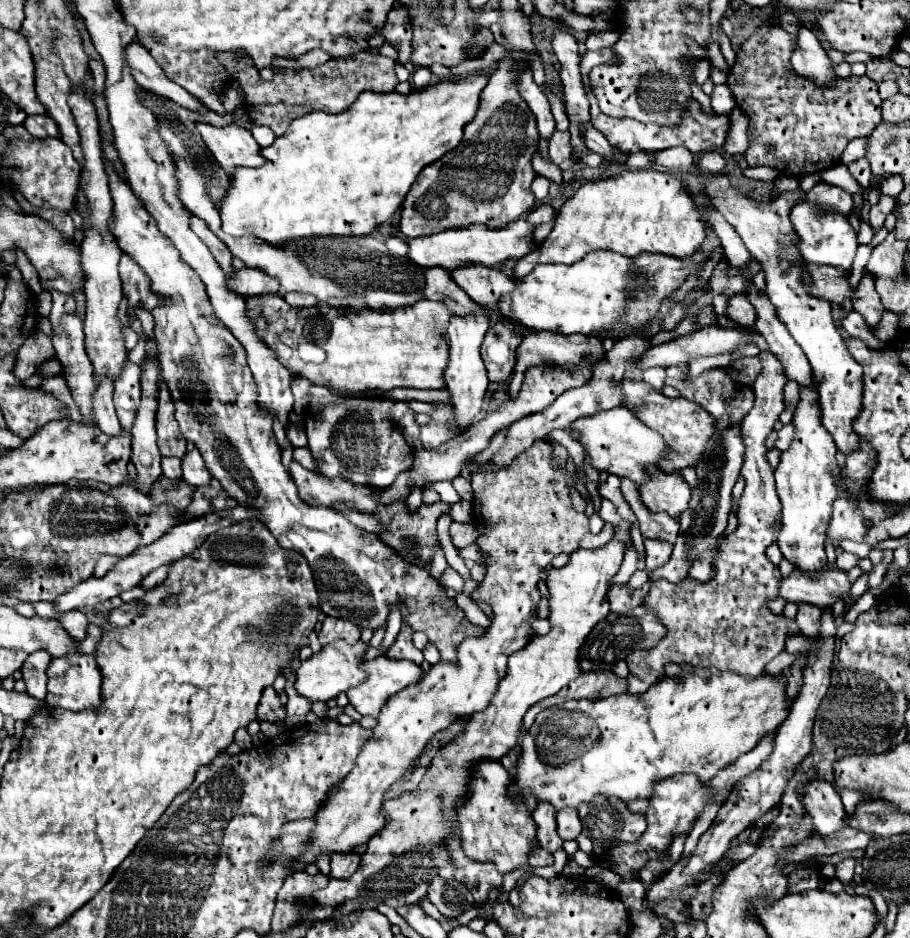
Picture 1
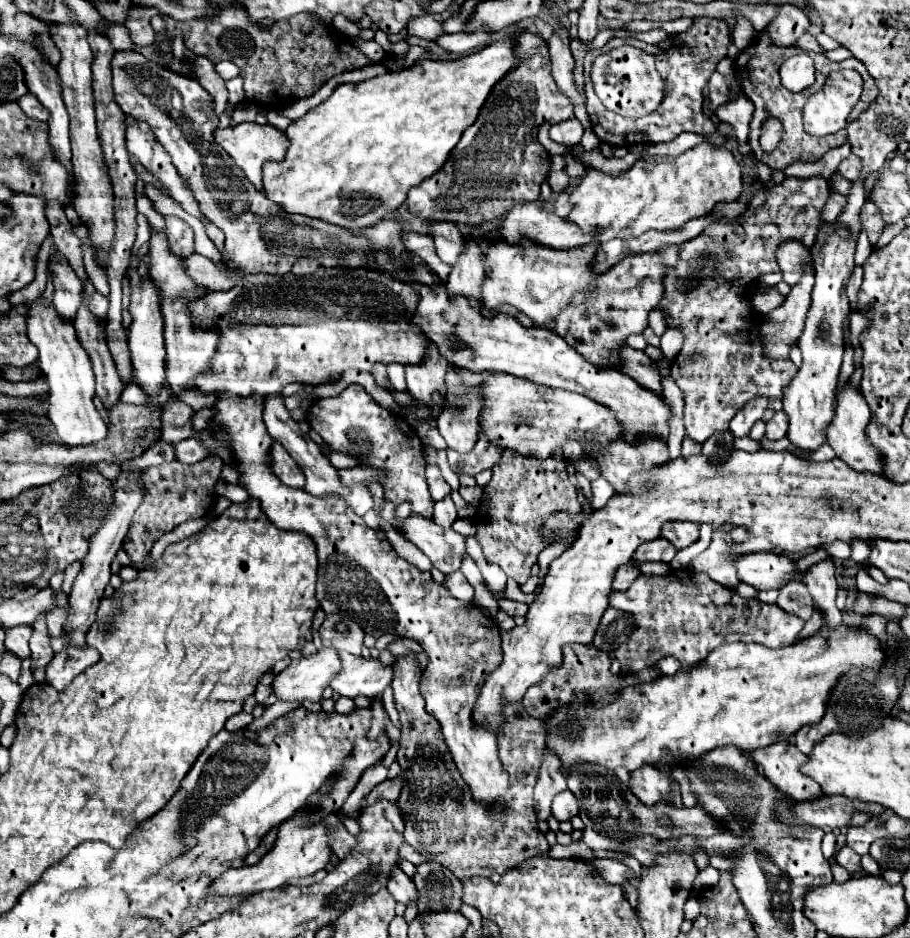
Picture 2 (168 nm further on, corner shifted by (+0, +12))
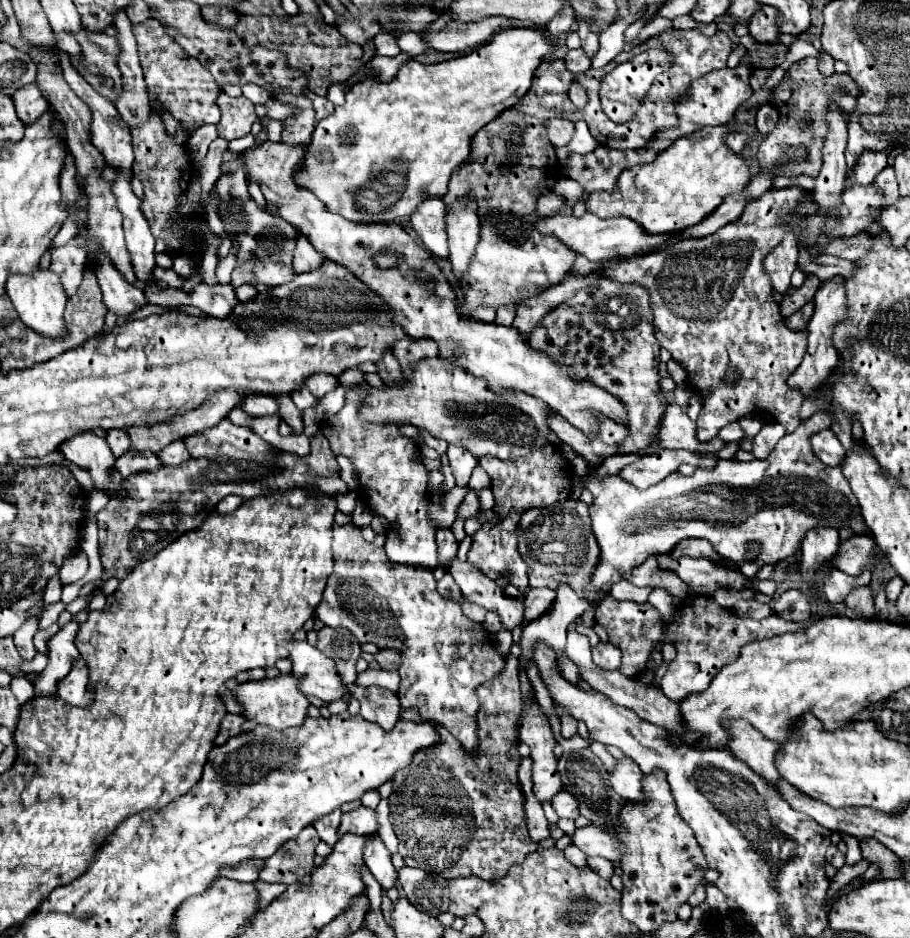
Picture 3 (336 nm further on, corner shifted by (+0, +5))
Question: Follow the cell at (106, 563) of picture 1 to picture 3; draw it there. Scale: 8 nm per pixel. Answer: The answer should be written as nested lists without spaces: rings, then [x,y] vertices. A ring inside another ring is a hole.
[[[62,601],[52,603],[50,607],[46,607],[46,611],[44,611],[44,613],[42,613],[42,617],[40,617],[40,627],[42,627],[42,629],[46,629],[48,625],[56,623],[56,621],[58,621],[58,617],[60,617],[60,613],[62,613],[65,608],[66,604]]]

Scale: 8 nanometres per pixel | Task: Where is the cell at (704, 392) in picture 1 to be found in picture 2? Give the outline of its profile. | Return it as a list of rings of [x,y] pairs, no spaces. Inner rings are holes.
[[[784,178],[778,186],[768,190],[766,202],[746,220],[726,220],[710,224],[700,236],[684,242],[680,248],[680,260],[674,268],[666,268],[664,298],[658,308],[668,312],[668,324],[680,326],[686,340],[680,354],[674,358],[670,376],[680,386],[684,396],[684,428],[688,438],[696,442],[708,440],[714,432],[728,430],[734,414],[752,398],[768,396],[782,398],[786,384],[794,378],[796,366],[790,360],[770,360],[758,340],[758,324],[762,316],[752,310],[750,294],[758,278],[766,272],[780,272],[776,260],[778,244],[786,240],[798,240],[804,246],[812,246],[816,240],[816,226],[822,216],[822,208],[830,198],[830,184],[824,178]]]

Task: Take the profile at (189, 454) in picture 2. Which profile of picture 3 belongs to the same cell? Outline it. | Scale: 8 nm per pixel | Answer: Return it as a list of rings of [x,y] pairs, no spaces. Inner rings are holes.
[[[184,441],[172,443],[172,445],[168,445],[166,449],[158,451],[156,455],[158,455],[158,459],[162,461],[162,465],[174,465],[174,467],[176,467],[176,465],[182,465],[184,461],[190,459],[190,453],[188,453]]]

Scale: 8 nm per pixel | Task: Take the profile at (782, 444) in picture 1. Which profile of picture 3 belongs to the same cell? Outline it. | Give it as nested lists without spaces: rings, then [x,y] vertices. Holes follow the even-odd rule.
[[[766,423],[762,431],[752,441],[752,453],[756,459],[766,459],[766,455],[776,447],[780,437],[786,435],[786,429],[782,429],[780,423]]]

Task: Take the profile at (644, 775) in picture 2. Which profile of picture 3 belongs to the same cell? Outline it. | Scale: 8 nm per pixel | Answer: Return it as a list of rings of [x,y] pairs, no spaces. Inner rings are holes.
[[[616,759],[616,765],[610,771],[612,789],[628,801],[640,801],[642,799],[642,775],[644,773],[632,759]]]

